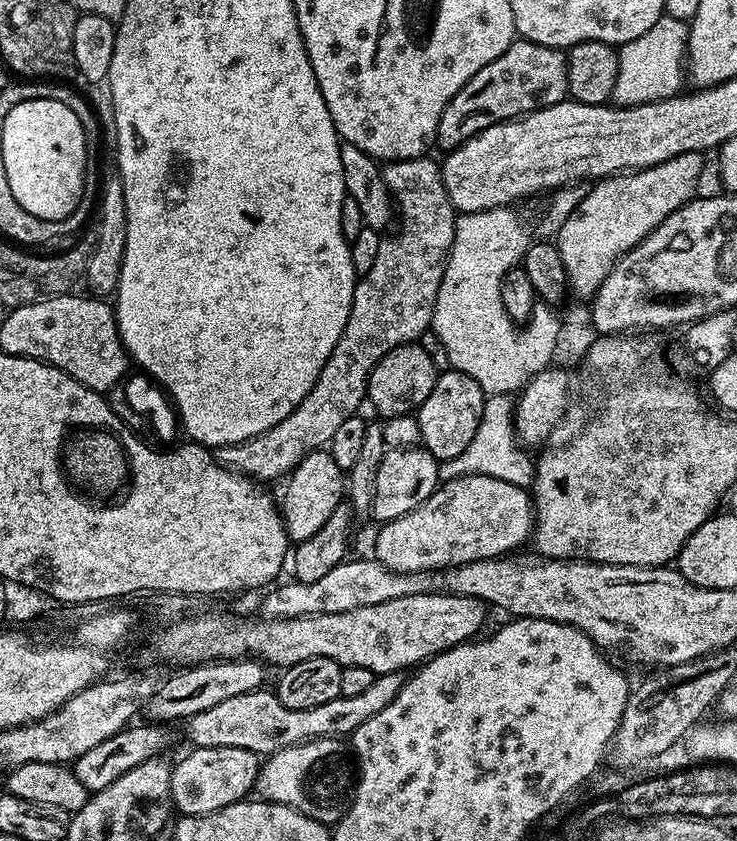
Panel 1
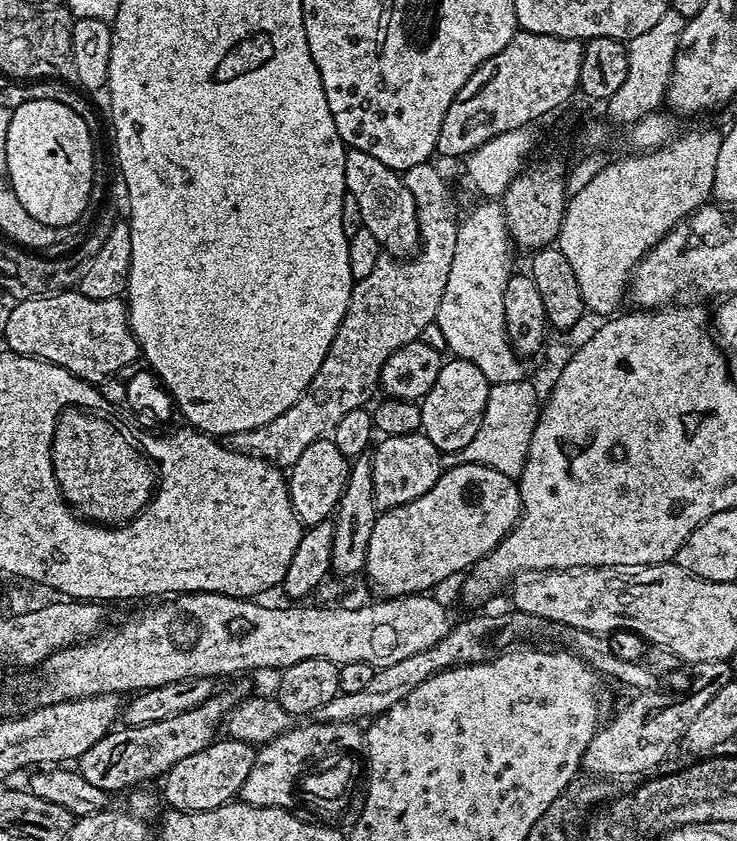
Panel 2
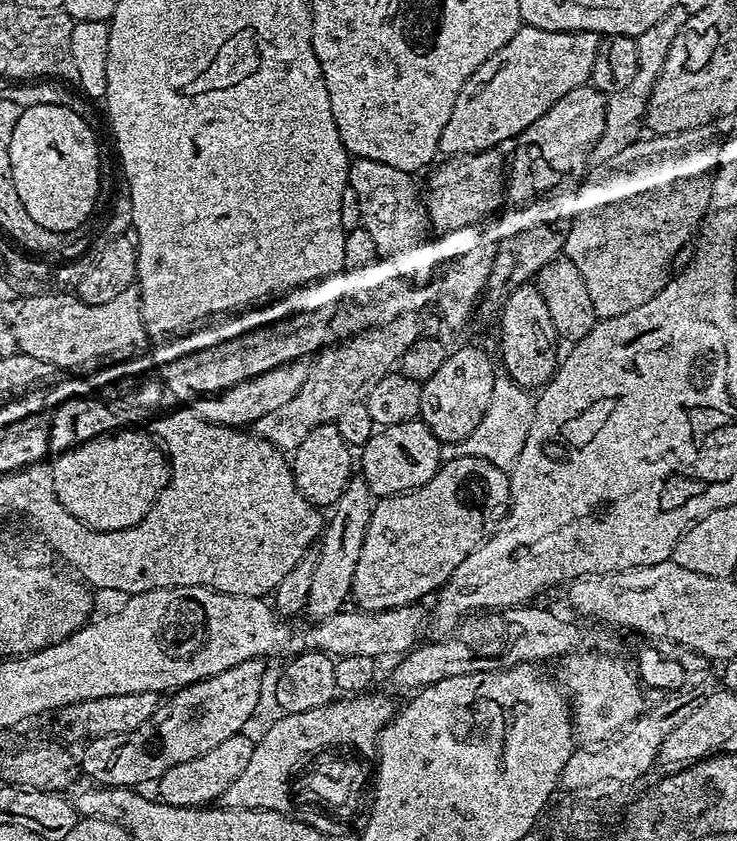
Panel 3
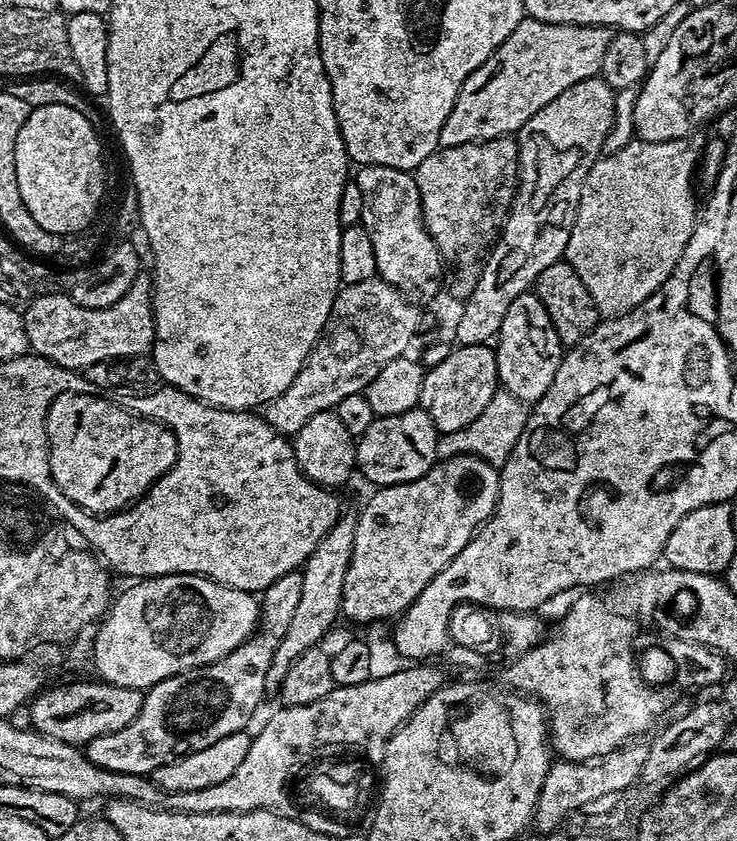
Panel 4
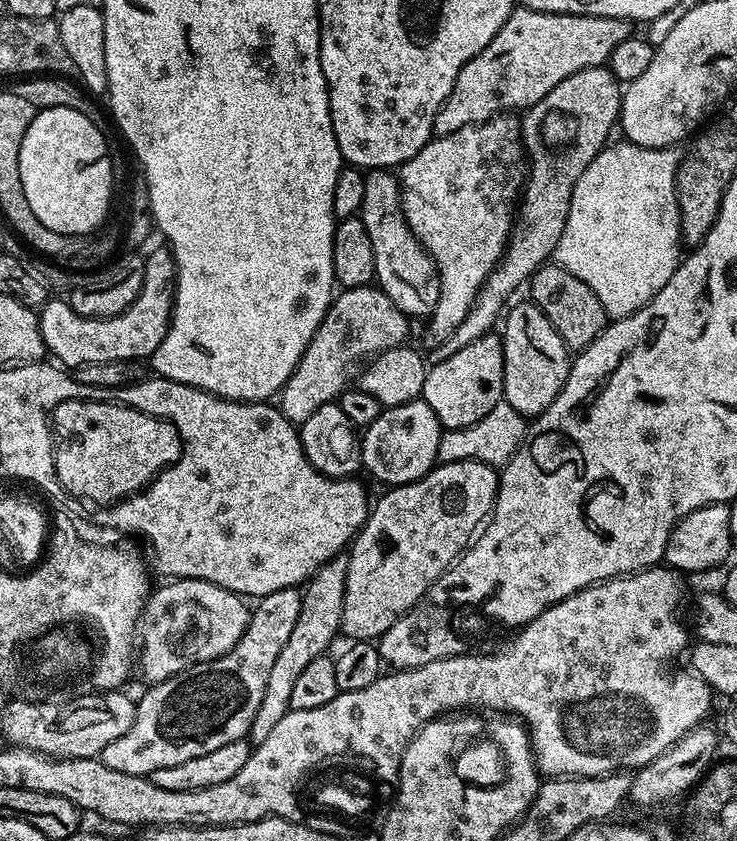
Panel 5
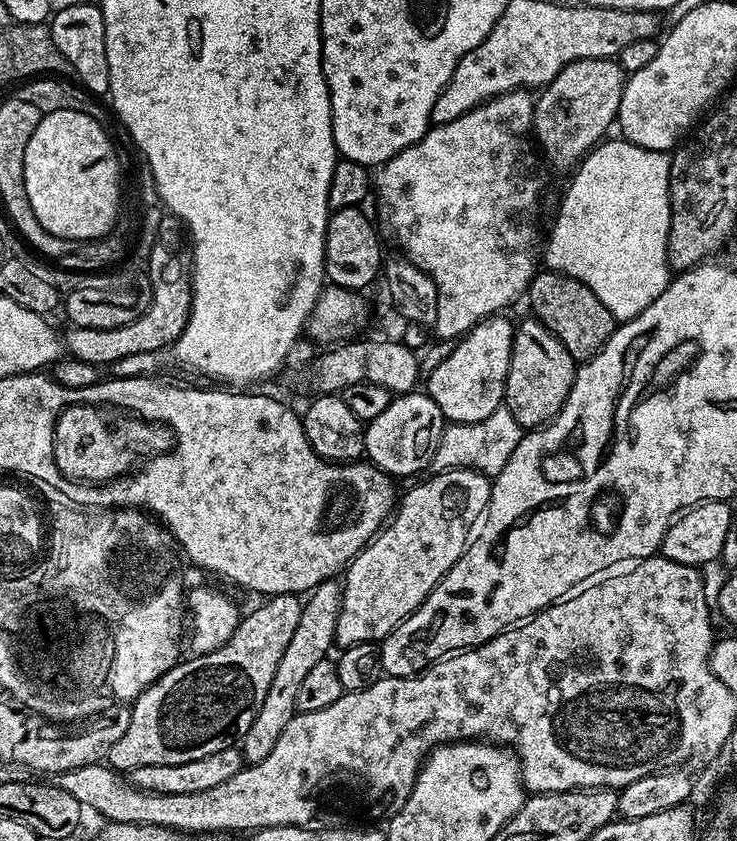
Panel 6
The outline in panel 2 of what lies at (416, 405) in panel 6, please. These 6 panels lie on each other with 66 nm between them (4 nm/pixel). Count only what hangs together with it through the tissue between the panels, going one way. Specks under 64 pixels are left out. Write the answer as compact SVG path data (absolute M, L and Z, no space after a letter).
M423 431L383 437L370 452L377 509L402 506L406 502L414 502L414 498L422 498L422 494L426 494L426 490L430 490L440 477L440 453Z

